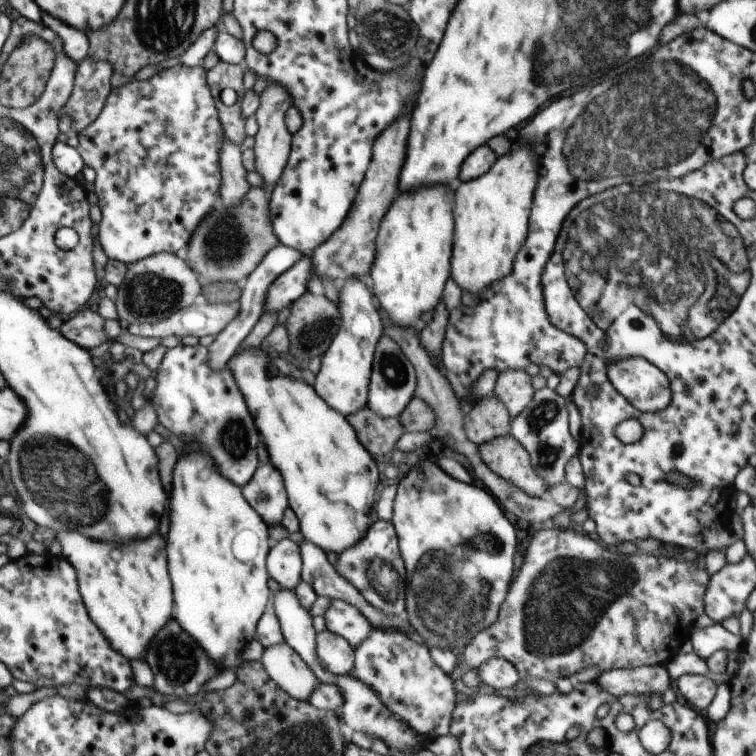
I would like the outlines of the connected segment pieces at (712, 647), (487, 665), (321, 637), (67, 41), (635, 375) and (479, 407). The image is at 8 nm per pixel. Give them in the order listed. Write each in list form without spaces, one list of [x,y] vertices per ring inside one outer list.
[[[715,623],[707,628],[692,632],[689,638],[693,644],[693,652],[702,660],[710,658],[716,651],[741,651],[744,646],[742,635],[734,635]]]
[[[492,657],[483,662],[478,668],[481,682],[492,686],[494,690],[502,690],[502,688],[512,688],[520,680],[519,672],[506,659]]]
[[[326,629],[317,634],[316,642],[318,658],[323,669],[340,676],[352,673],[355,654],[354,648],[347,640]]]
[[[43,12],[43,24],[50,30],[55,31],[63,39],[63,50],[67,53],[68,58],[71,58],[77,66],[87,58],[89,54],[89,38],[86,33],[78,29],[68,26],[66,23],[60,22],[51,15]]]
[[[615,358],[607,367],[607,375],[616,390],[642,412],[653,413],[670,404],[667,374],[645,358]]]
[[[492,394],[476,400],[464,415],[465,437],[475,445],[510,432],[511,416],[504,403]]]

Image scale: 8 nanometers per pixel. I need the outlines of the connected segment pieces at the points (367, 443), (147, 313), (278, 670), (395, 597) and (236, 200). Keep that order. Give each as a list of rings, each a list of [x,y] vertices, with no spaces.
[[[368,407],[346,417],[362,446],[374,457],[392,453],[405,433],[398,417],[383,417]]]
[[[156,253],[142,261],[127,265],[124,280],[117,286],[115,300],[118,320],[156,324],[182,309],[194,305],[203,282],[184,260],[172,253]]]
[[[286,642],[265,648],[261,661],[270,678],[296,700],[308,701],[321,683],[308,663]]]
[[[378,519],[371,522],[365,535],[355,545],[339,554],[335,569],[340,576],[362,592],[372,606],[389,615],[408,618],[404,594],[405,586],[408,584],[405,580],[407,570],[399,551],[397,532],[392,521]]]
[[[226,138],[219,152],[223,178],[219,194],[228,208],[240,206],[241,200],[244,200],[252,188],[246,181],[247,171],[242,165],[241,152],[242,148]]]

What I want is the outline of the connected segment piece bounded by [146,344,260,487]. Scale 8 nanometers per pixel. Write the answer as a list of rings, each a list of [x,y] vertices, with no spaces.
[[[180,344],[173,349],[168,349],[157,370],[156,392],[146,401],[150,401],[154,405],[160,424],[173,431],[185,444],[194,443],[202,448],[204,452],[214,458],[217,469],[228,480],[236,483],[239,487],[247,485],[260,465],[256,453],[260,434],[254,426],[254,420],[246,408],[243,394],[240,392],[231,370],[227,366],[221,371],[213,369],[209,365],[209,347],[200,344],[196,346]]]

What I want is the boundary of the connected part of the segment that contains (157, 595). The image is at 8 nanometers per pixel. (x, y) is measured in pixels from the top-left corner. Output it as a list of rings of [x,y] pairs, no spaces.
[[[73,530],[58,532],[56,540],[62,546],[62,557],[80,570],[79,593],[88,602],[90,618],[100,626],[114,650],[128,658],[143,659],[152,637],[173,616],[166,540],[156,532],[140,542],[120,546],[90,540]]]

